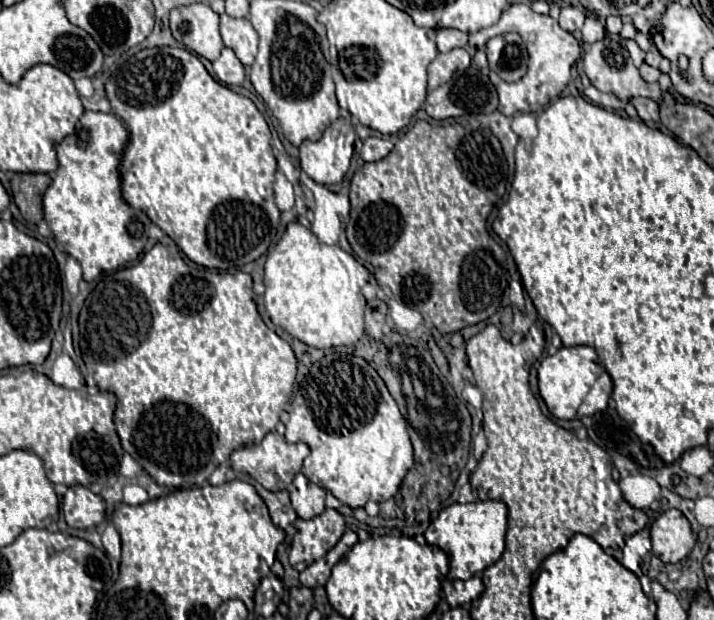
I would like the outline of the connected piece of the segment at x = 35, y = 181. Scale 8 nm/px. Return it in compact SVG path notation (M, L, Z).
M14 174L10 180L12 196L20 214L38 224L42 220L42 196L50 184L48 174Z

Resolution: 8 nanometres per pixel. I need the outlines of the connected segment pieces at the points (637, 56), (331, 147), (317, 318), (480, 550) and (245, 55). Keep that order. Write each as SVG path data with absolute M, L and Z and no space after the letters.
M626 40L626 48L628 48L628 52L630 52L630 56L632 56L632 60L634 60L634 64L636 66L640 66L642 62L644 62L644 50L634 42L634 40Z
M338 118L318 142L300 146L300 166L318 184L338 184L350 168L357 139L354 126L346 118Z
M290 222L284 236L266 258L264 306L274 326L284 328L292 338L314 346L350 346L364 334L362 286L370 272L340 246L320 242L300 222Z
M486 500L470 504L452 504L440 510L438 518L424 532L428 544L442 548L450 560L450 574L458 580L468 580L476 572L486 570L504 552L508 508L504 502Z
M228 14L220 16L220 34L224 44L234 50L236 58L244 64L250 66L254 62L256 50L258 50L258 34L252 28L250 20L246 18L232 18Z

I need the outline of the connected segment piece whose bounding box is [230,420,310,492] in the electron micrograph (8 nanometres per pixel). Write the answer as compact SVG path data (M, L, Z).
M278 420L278 424L274 426L274 430L270 430L270 434L266 434L266 438L256 444L256 446L250 446L250 448L240 448L240 450L234 450L230 454L230 466L236 470L236 472L246 472L250 474L256 482L260 482L266 490L270 492L280 492L280 490L286 490L294 476L300 472L302 468L302 462L304 458L308 456L310 448L304 444L304 442L298 442L298 444L288 444L282 436L285 435L285 425L281 420Z

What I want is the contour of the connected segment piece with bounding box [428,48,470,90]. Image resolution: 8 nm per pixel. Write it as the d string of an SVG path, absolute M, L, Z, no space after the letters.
M454 48L446 54L438 54L436 60L428 66L428 88L434 90L446 84L456 70L470 66L470 54L464 48Z

